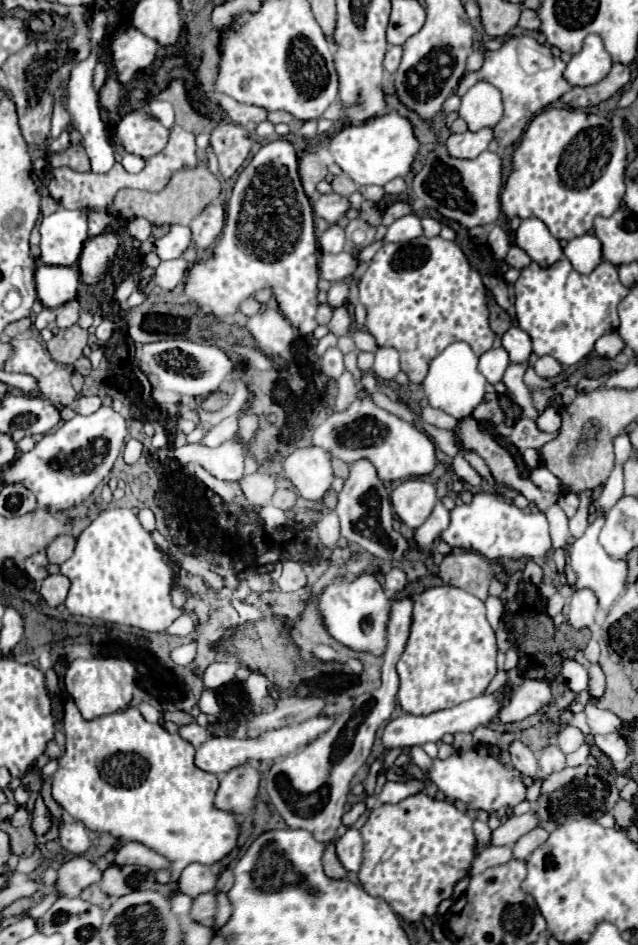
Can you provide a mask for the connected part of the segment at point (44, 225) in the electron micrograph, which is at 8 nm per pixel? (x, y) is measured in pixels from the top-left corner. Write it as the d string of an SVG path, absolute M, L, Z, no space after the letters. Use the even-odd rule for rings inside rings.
M60 208L40 222L38 232L40 232L40 250L42 250L40 260L44 264L54 264L54 266L72 266L78 262L82 246L88 240L88 220L82 210Z

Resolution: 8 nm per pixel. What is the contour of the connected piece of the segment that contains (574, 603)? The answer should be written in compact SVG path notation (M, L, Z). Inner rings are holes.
M584 588L584 590L576 590L572 596L570 596L570 614L568 614L568 622L576 628L576 630L582 630L586 628L588 624L592 624L596 620L596 614L598 614L598 600L594 596L592 590Z

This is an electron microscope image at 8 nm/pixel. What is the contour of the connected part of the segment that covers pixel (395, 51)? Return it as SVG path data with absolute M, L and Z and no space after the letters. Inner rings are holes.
M390 46L388 52L386 52L386 58L384 58L384 70L394 74L398 70L400 58L402 58L402 48L400 46Z

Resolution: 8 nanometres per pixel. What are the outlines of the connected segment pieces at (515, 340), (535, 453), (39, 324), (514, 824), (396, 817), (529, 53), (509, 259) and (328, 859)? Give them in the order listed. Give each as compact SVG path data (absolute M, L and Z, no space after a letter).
M512 326L502 336L502 348L508 352L510 364L520 364L528 360L532 352L532 340L528 338L528 334L524 334L524 330L520 330L518 326Z
M528 448L522 453L522 457L527 470L532 471L539 464L539 451L534 448Z
M42 308L42 312L40 312L40 314L36 316L36 320L34 320L34 326L36 326L38 330L42 330L42 328L50 326L50 324L54 322L54 318L56 318L56 314L54 314L52 308Z
M528 812L522 816L510 816L504 824L500 824L496 830L492 830L492 836L486 844L476 844L476 850L488 848L488 846L512 846L520 836L524 836L528 830L536 828L536 814Z
M426 792L408 796L398 804L382 804L374 808L360 830L364 838L364 862L358 872L362 888L370 896L378 896L386 900L406 922L414 926L420 926L422 914L434 916L438 904L452 896L454 884L468 874L470 864L476 856L472 818L460 812L454 804L434 800Z
M510 36L498 50L488 50L484 54L484 64L480 70L464 74L456 92L458 96L464 96L476 82L490 82L502 92L504 116L494 126L494 140L500 148L510 148L524 134L526 124L534 118L536 112L560 100L572 88L562 76L564 68L566 64L560 58L554 58L550 48L538 44L532 36Z
M514 242L510 244L510 252L508 252L508 256L506 256L506 264L508 266L512 266L512 268L516 268L516 270L522 270L524 266L528 266L532 260L528 258L528 254L524 254L524 250L520 250Z
M328 844L326 852L324 852L324 874L328 878L334 878L334 880L340 880L340 878L346 878L348 876L348 872L340 866L340 860L336 858L334 844Z

